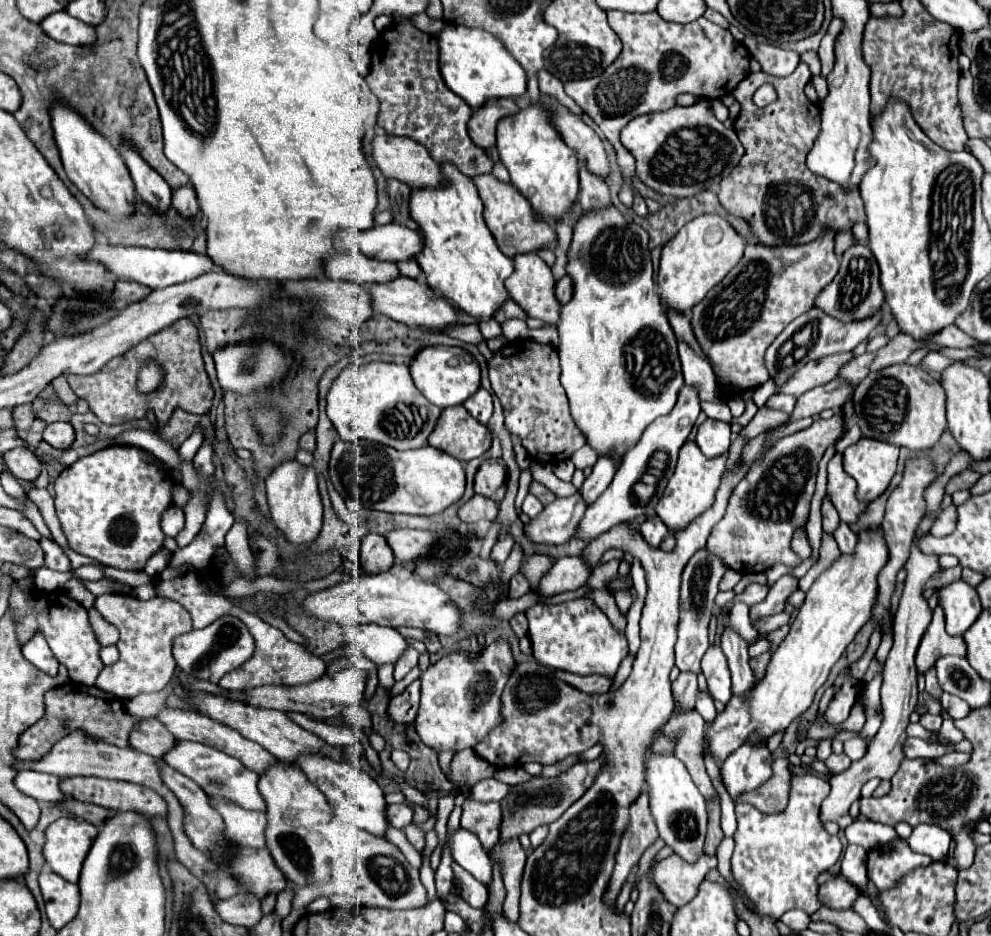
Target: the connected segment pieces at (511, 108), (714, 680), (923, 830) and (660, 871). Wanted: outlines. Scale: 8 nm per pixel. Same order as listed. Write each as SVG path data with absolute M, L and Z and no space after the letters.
M499 98L497 102L489 102L489 106L483 106L481 110L475 110L469 118L469 136L471 140L489 150L495 146L495 130L497 130L497 122L503 116L515 114L519 110L519 106L515 104L513 98Z
M717 644L709 646L709 650L705 652L705 656L701 660L701 668L707 678L711 696L715 700L727 704L729 696L731 696L731 674L729 674L729 666L725 662L725 654L723 654L721 646L717 646Z
M919 824L913 828L911 836L905 838L911 850L921 852L933 860L945 860L949 854L949 844L951 836L939 826L929 826L929 824Z
M671 854L653 866L651 878L655 886L661 890L663 898L667 898L669 904L679 908L695 896L699 882L711 868L717 868L715 856L703 854L695 864L689 864L677 854Z

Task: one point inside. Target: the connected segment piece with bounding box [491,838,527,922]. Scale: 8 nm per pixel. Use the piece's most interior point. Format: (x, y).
(510, 855)

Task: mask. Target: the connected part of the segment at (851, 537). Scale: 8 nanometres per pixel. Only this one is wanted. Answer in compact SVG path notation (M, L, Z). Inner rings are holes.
M841 522L839 528L835 530L835 542L837 542L841 554L853 554L855 544L857 544L857 536L849 530L849 526L845 522Z

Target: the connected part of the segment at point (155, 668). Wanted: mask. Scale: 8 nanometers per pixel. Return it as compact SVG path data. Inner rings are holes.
M103 594L95 600L95 610L119 630L119 660L105 666L97 676L97 686L105 692L113 692L119 698L135 698L147 692L163 690L175 672L175 660L171 652L171 640L177 634L193 630L189 612L179 602L167 598L151 598L147 602L137 600L131 594Z

